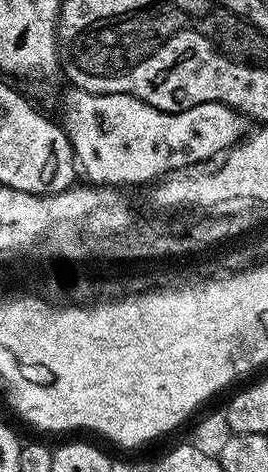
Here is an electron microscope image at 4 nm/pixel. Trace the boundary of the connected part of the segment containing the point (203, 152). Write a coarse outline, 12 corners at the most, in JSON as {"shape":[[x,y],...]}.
{"shape":[[127,93],[63,97],[88,182],[143,185],[248,136],[221,103],[161,111]]}

